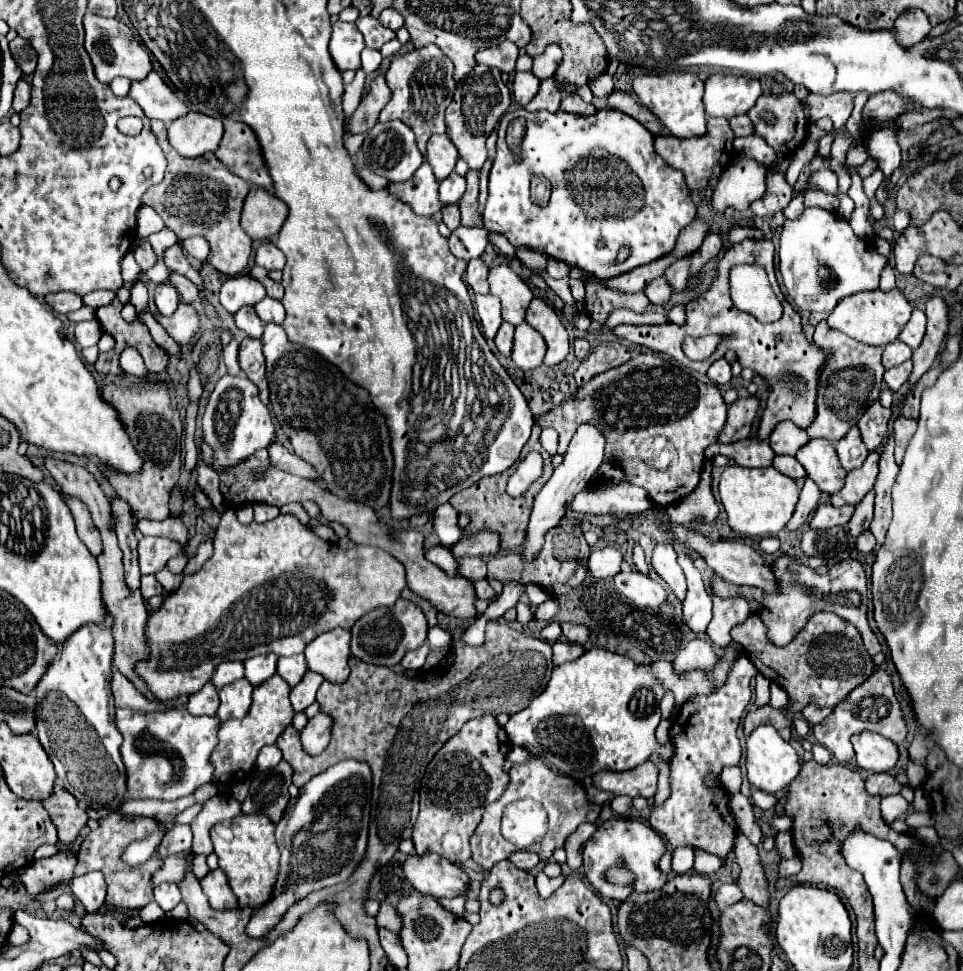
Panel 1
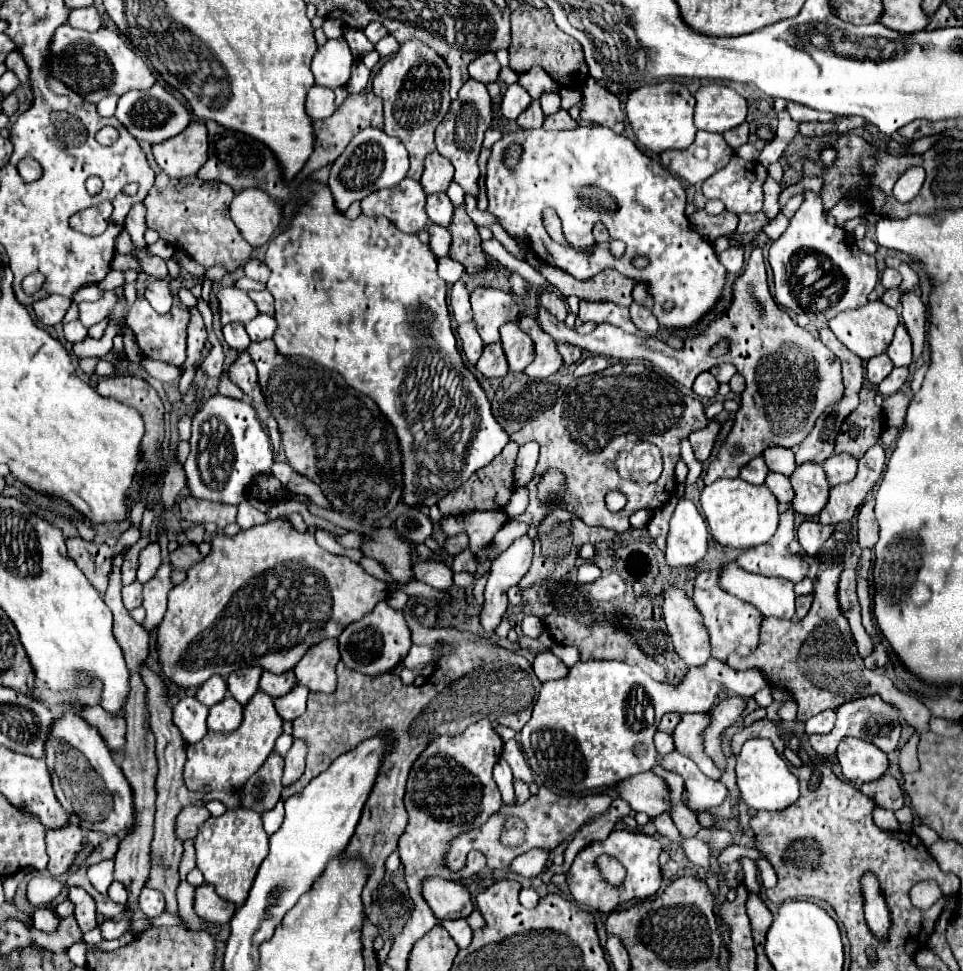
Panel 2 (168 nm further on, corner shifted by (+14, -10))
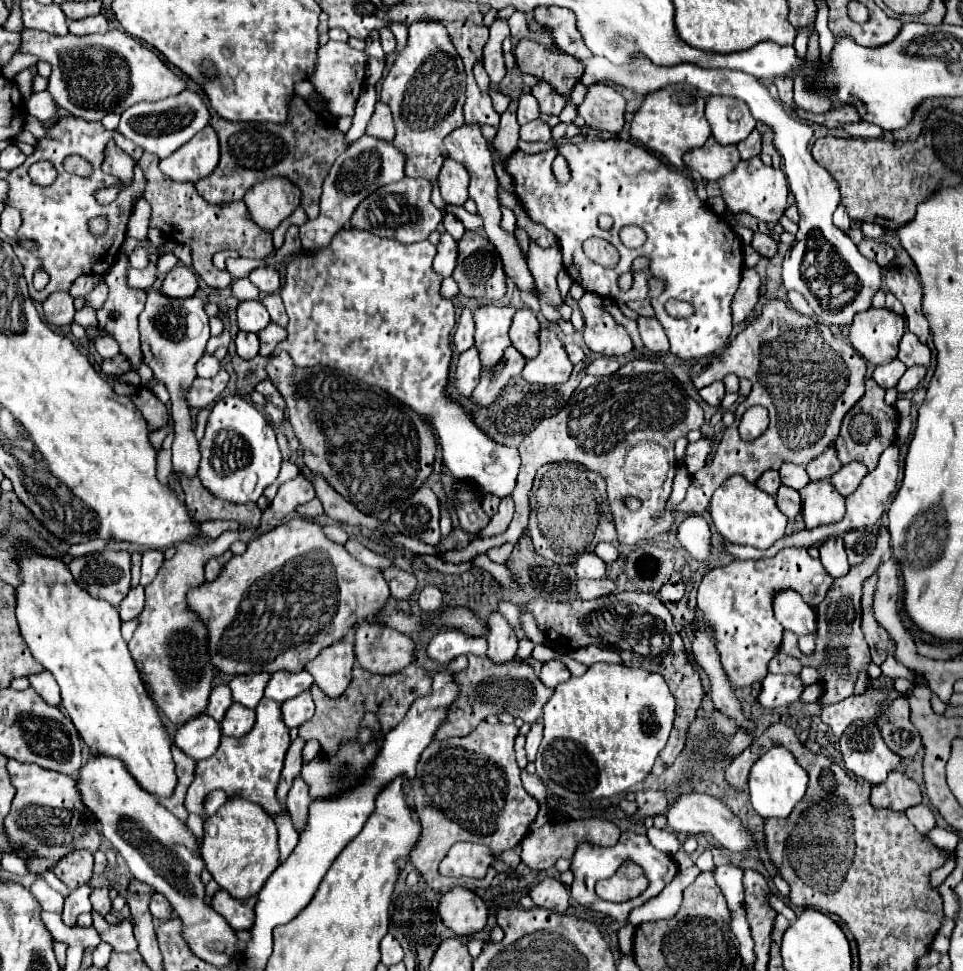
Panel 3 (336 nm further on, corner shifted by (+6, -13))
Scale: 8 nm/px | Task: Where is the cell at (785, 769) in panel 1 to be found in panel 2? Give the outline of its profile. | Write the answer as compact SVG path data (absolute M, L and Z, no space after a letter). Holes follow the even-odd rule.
M747 739L741 753L737 755L737 787L741 799L757 811L781 811L797 801L799 781L787 769L787 763L777 755L773 743L767 739Z

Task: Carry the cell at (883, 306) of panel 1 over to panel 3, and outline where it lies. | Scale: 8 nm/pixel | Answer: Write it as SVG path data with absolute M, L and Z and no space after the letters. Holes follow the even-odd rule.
M869 308L851 324L849 340L853 348L873 366L897 358L897 346L905 334L905 320L887 308Z

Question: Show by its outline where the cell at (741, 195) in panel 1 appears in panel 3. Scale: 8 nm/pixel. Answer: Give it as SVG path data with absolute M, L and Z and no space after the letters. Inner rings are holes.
M759 156L739 162L733 172L729 172L727 176L723 176L719 180L719 186L721 186L721 196L733 214L747 212L747 214L771 224L771 222L779 222L779 218L783 216L783 212L787 208L789 188L787 188L785 174L773 166L765 166Z

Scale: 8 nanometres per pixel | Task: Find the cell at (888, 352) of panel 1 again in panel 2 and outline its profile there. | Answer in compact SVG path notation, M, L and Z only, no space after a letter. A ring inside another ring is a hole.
M881 353L881 355L877 355L877 357L871 357L869 361L867 361L867 365L865 365L865 375L867 375L867 379L871 381L871 383L881 383L891 371L893 371L893 361L889 359L889 355L885 355L885 353Z

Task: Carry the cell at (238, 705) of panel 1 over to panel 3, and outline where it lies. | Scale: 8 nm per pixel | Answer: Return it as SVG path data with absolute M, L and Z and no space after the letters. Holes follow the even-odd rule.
M235 702L225 714L221 722L221 730L225 736L241 738L253 728L253 724L255 724L255 710L245 710L245 706L237 706Z

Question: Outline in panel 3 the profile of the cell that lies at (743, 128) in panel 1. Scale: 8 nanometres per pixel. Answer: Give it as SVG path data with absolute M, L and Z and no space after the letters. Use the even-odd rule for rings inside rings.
M753 130L753 134L749 134L749 138L745 138L745 142L737 144L741 160L749 160L753 156L761 154L761 134L757 130Z

